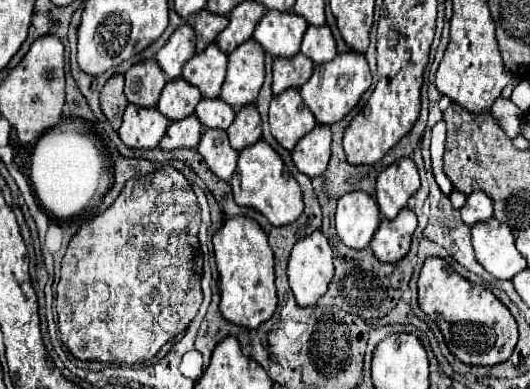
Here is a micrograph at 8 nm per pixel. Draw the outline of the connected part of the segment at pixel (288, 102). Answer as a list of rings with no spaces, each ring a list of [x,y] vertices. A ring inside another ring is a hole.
[[[286,89],[270,103],[270,133],[288,151],[316,127],[314,115],[304,105],[298,89]]]

